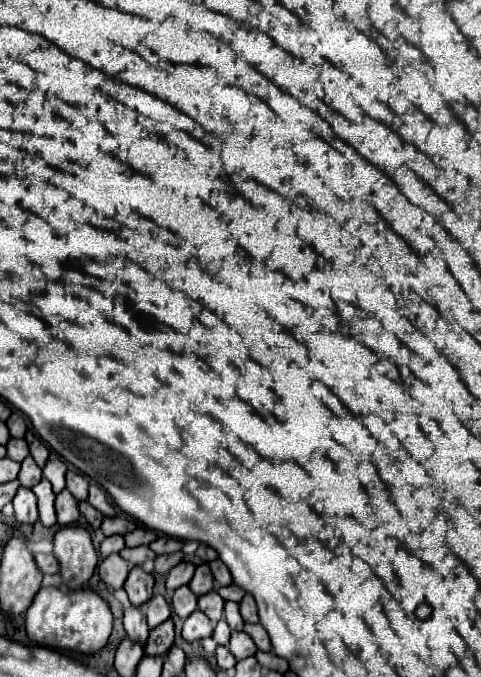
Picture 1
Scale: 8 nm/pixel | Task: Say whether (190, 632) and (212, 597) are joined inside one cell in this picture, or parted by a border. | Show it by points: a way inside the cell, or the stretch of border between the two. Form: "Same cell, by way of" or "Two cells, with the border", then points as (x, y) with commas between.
Two cells, with the border (198, 609), (201, 610), (203, 614), (206, 614), (209, 617), (209, 620), (211, 620), (214, 627)

